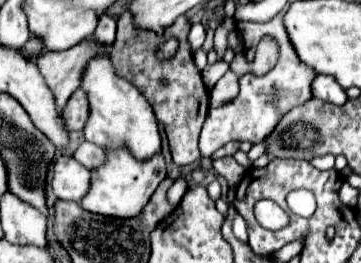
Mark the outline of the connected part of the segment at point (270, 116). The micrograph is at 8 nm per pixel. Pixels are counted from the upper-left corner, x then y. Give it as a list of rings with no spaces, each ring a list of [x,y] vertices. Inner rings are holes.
[[[274,16],[268,24],[236,24],[242,40],[244,40],[244,52],[248,62],[254,58],[256,50],[256,40],[262,40],[264,36],[270,36],[280,50],[276,66],[266,74],[266,76],[254,76],[246,74],[240,78],[240,92],[234,100],[222,104],[220,108],[210,108],[208,116],[200,132],[200,154],[208,158],[214,150],[224,146],[226,142],[238,140],[238,142],[252,142],[258,144],[262,142],[278,124],[278,120],[294,106],[300,106],[312,98],[310,94],[310,84],[314,80],[314,70],[302,64],[286,36],[286,30],[282,26],[282,16]]]

